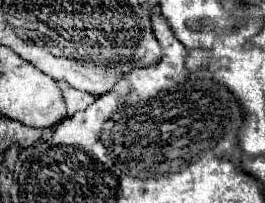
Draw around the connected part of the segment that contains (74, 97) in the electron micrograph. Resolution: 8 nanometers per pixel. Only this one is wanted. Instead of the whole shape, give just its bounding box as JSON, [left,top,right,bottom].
[57,81,99,117]

